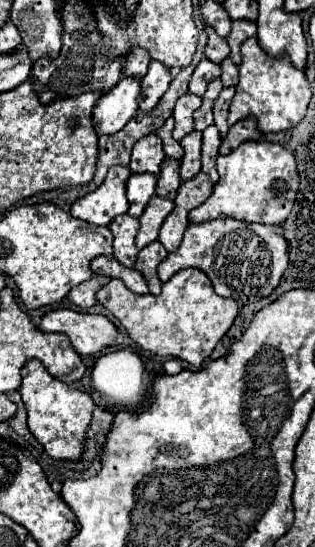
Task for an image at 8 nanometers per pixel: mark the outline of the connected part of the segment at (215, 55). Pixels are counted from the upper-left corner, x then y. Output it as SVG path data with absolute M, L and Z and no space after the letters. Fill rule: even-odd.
M205 27L205 31L209 35L209 41L207 41L207 47L205 47L205 57L211 59L213 63L221 63L229 55L227 39L219 37L213 27Z

